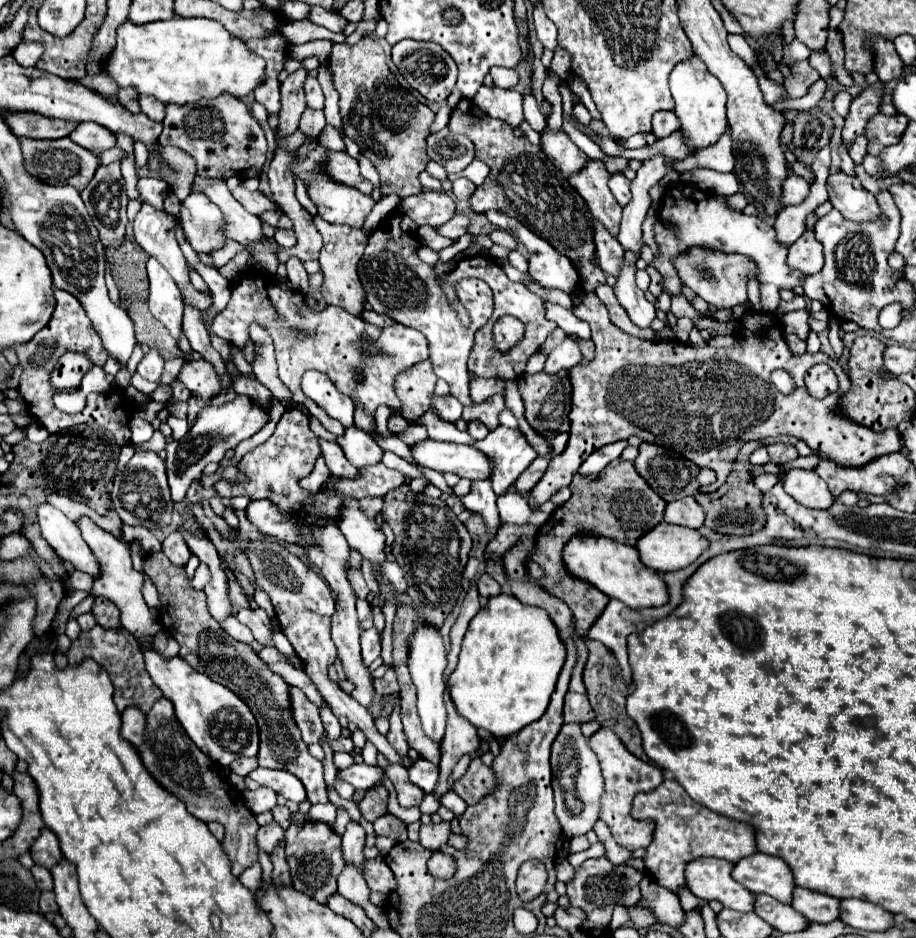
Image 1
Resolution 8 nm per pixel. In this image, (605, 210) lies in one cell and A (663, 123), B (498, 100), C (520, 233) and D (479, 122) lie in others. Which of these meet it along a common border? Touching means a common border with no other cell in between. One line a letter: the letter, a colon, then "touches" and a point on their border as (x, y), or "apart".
A: apart
B: apart
C: apart
D: touches (581, 197)

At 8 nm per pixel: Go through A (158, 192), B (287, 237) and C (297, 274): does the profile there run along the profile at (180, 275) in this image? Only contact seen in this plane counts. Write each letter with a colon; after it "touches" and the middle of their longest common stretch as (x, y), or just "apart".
A: touches (152, 206)
B: apart
C: apart

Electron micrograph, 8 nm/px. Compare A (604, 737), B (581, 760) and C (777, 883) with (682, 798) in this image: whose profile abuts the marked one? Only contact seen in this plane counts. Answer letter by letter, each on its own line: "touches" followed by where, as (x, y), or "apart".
A: touches (641, 818)
B: apart
C: touches (745, 856)

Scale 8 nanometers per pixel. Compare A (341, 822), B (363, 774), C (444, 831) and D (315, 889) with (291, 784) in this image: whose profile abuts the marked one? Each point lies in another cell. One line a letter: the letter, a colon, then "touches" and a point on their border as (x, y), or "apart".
A: apart
B: apart
C: apart
D: apart

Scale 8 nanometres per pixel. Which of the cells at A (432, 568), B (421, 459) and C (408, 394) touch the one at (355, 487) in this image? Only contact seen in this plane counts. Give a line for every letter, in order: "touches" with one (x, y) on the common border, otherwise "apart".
A: touches (395, 488)
B: apart
C: apart

